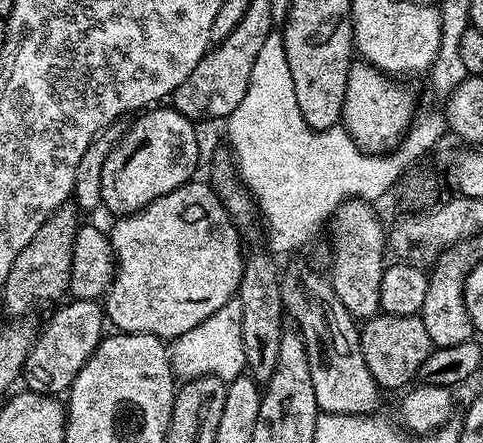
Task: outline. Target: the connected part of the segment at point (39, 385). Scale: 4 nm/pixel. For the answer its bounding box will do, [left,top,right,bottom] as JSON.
[20,298,108,397]

